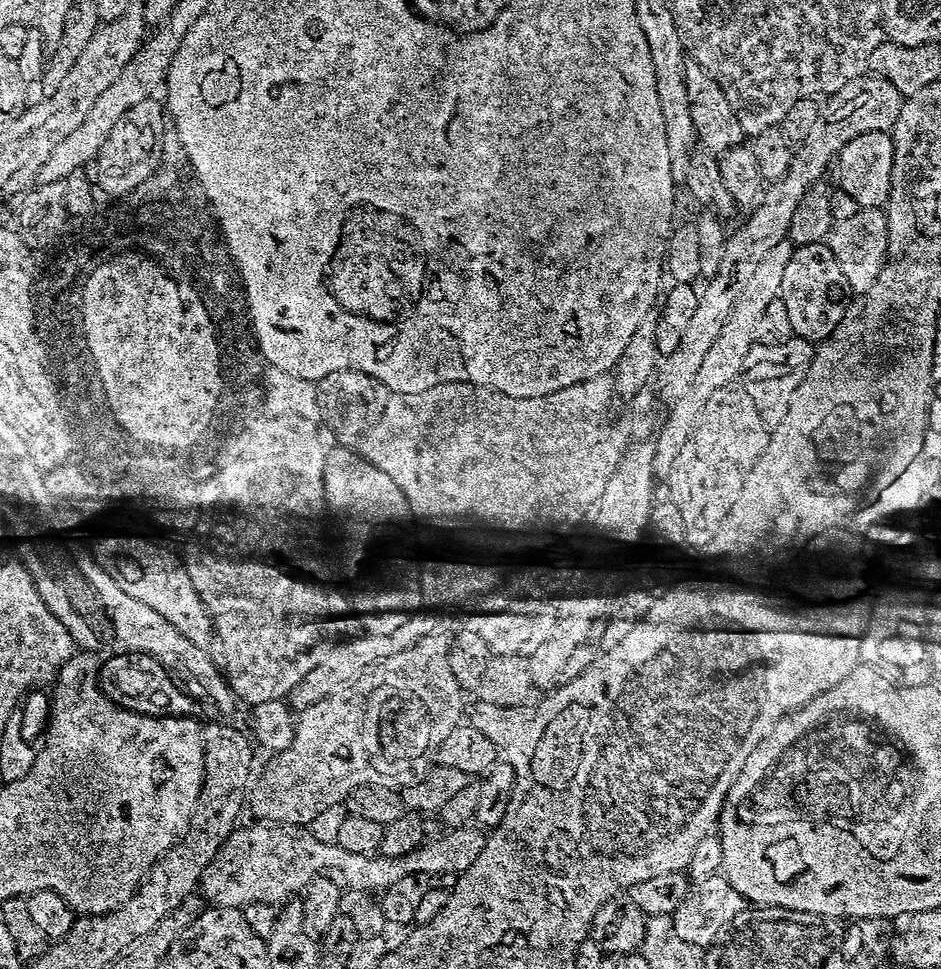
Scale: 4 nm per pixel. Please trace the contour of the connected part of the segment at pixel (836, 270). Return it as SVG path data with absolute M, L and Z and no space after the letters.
M828 243L799 245L789 251L786 270L782 270L782 290L778 304L784 307L784 316L792 327L791 335L813 342L827 340L842 322L849 303L848 283Z

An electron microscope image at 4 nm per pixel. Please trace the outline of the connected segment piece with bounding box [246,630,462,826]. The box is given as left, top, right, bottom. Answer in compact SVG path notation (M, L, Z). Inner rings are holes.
M437 630L430 633L429 636L418 638L412 646L406 646L406 650L401 650L398 654L390 654L390 658L382 658L377 664L358 674L358 678L351 680L344 688L340 688L334 694L330 694L318 702L314 702L309 708L303 709L295 717L293 741L290 746L275 753L270 759L272 761L261 772L259 769L258 775L251 781L246 797L247 811L249 813L252 811L256 815L253 817L257 821L269 820L270 822L286 822L287 824L308 826L313 823L311 820L318 819L323 812L328 812L331 808L338 807L339 804L341 807L347 801L349 794L358 790L358 786L366 786L367 784L370 786L390 786L399 790L418 782L418 778L425 776L434 763L436 748L442 742L442 738L446 738L446 734L450 734L450 730L454 730L462 720L462 704L460 708L462 689L458 686L454 674L450 674L450 658L448 657L450 640L447 635L444 637L442 632Z

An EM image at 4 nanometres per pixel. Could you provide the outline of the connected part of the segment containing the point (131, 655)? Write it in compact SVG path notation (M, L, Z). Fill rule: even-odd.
M119 652L109 655L99 665L97 684L100 691L110 700L115 701L121 708L132 712L149 715L187 716L200 718L205 703L195 696L185 692L170 672L160 661L141 652Z

